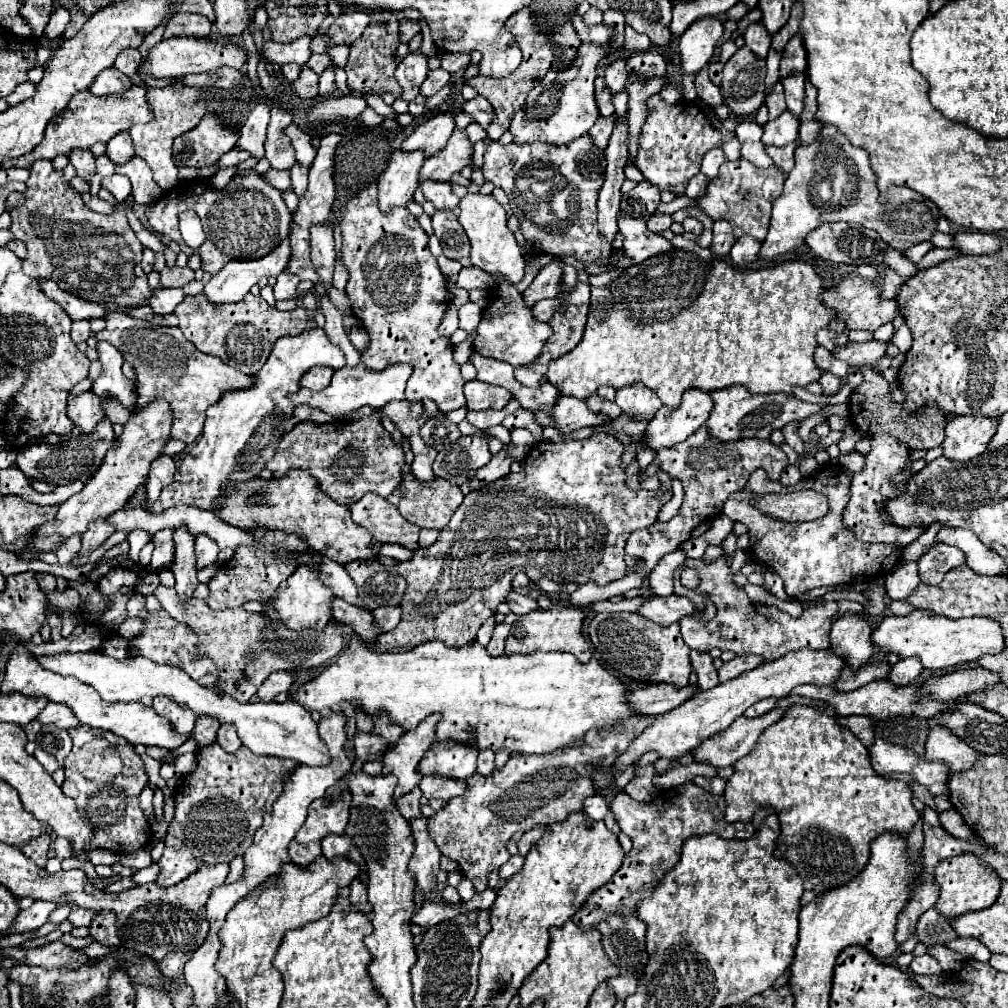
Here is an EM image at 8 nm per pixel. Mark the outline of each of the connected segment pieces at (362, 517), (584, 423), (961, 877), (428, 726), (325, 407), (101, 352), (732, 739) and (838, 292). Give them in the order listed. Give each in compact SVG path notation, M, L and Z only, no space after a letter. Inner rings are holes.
M372 492L362 496L352 510L352 520L366 528L378 542L400 544L408 550L418 550L418 532L404 516L400 516L398 508L388 504L382 496L374 496Z
M560 396L558 398L552 418L546 416L544 412L536 412L536 422L540 422L540 426L550 426L552 424L562 434L570 434L574 430L588 428L588 426L606 424L606 422L612 422L612 420L614 418L610 418L606 414L588 410L586 400L578 400L578 398L570 398L570 396Z
M970 852L942 860L936 866L934 880L940 886L940 898L938 898L936 908L940 910L940 914L944 918L956 918L966 912L974 912L974 910L992 906L996 902L996 896L1000 894L1000 882L1002 882L996 876L994 868L988 868L988 864L984 864L982 860L978 860L978 856L974 856Z
M440 714L428 716L414 730L404 732L398 744L390 752L386 752L382 774L394 774L398 778L394 800L408 794L420 782L422 776L418 774L418 764L424 758L430 744L434 742L436 724L440 718L442 718Z
M358 364L354 368L346 366L342 370L336 370L332 376L332 384L320 392L312 390L298 390L294 396L288 396L294 404L308 404L312 408L320 408L322 412L334 416L334 418L344 418L350 412L362 408L362 406L372 406L374 410L380 410L384 404L392 400L404 400L404 390L406 382L412 374L412 364L392 364L384 370L372 370L366 364Z
M98 342L98 360L102 362L102 374L94 382L92 391L99 397L110 397L128 410L134 410L137 403L135 382L122 373L122 354L110 342Z
M774 708L768 714L752 720L738 716L738 720L730 724L730 728L714 734L706 742L702 742L698 748L694 748L690 754L694 762L704 762L714 768L732 766L738 758L746 756L754 748L760 732L770 724L774 724L778 718L782 718L784 712L786 712L784 708Z
M850 276L842 280L836 288L828 288L822 292L822 302L836 310L838 318L846 322L848 330L876 330L878 326L892 322L894 314L898 312L896 300L880 300L880 288L876 282L864 280L860 276Z

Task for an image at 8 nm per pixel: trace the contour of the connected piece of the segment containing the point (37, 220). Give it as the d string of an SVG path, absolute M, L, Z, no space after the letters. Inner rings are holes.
M48 160L32 164L22 196L24 202L6 206L6 210L12 216L10 232L28 248L24 272L30 278L54 280L64 292L110 308L126 310L148 304L150 286L140 268L144 246L124 216L126 202L118 204L114 214L92 212L84 206L82 194L70 186L70 180L64 180L62 170L54 170ZM34 232L42 232L42 236ZM90 270L102 270L102 274L92 274ZM76 280L78 286L72 284Z

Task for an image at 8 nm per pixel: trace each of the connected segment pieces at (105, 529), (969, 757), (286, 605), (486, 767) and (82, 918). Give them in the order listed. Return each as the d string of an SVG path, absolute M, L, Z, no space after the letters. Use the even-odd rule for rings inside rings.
M98 518L94 522L88 524L88 530L82 534L82 548L80 548L80 556L90 554L92 550L96 550L100 544L104 544L104 540L114 532L116 528L112 524L106 522L106 518Z
M934 726L926 742L926 760L942 760L950 766L950 774L972 768L980 760L982 752L970 748L962 738L954 736L946 726Z
M300 564L294 574L284 580L278 588L276 600L272 600L270 604L266 604L266 608L274 608L274 610L266 610L264 614L268 616L278 616L284 620L284 624L290 630L308 630L314 628L318 632L322 632L328 624L328 620L332 618L332 600L334 600L334 592L318 578L318 568L314 568L314 564L310 564L310 568L306 564Z
M482 750L478 756L478 774L488 776L494 770L494 752L492 750Z
M72 906L72 912L70 912L70 922L74 922L74 926L84 926L84 928L90 928L92 920L94 920L96 912L94 910L84 910L80 906Z

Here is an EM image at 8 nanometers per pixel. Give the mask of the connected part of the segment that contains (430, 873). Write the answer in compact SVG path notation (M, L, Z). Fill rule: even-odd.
M424 816L414 818L410 822L412 834L416 838L416 850L410 860L410 872L416 878L416 886L422 892L430 892L436 888L436 874L440 872L440 850L428 834L428 820Z

